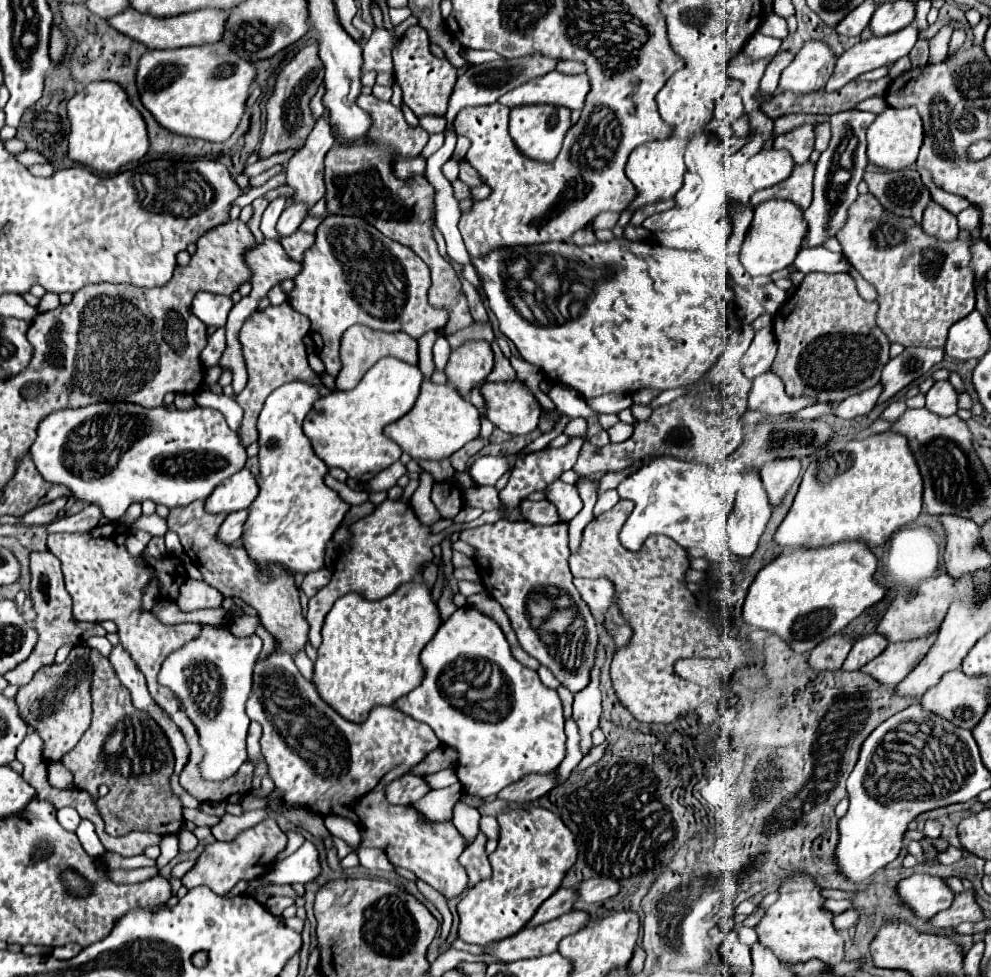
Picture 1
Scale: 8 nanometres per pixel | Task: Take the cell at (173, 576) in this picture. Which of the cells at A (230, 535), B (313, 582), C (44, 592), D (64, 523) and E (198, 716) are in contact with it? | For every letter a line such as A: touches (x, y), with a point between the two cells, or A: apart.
A: apart
B: apart
C: touches (68, 590)
D: touches (74, 532)
E: touches (187, 715)

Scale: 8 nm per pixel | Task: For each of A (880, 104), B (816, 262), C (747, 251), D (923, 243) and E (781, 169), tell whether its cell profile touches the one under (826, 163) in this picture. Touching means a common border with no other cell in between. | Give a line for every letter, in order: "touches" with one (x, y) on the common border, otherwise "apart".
A: touches (865, 110)
B: touches (814, 246)
C: touches (806, 223)
D: touches (845, 215)
E: apart

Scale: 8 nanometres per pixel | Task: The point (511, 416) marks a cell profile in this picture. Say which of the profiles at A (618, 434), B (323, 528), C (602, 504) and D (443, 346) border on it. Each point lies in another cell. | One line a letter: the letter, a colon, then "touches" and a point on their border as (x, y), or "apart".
A: apart
B: apart
C: apart
D: apart

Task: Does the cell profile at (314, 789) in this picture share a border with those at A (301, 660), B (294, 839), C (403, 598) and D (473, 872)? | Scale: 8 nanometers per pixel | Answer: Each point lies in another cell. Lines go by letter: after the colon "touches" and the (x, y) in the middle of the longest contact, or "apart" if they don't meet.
A: touches (299, 670)
B: apart
C: touches (341, 715)
D: touches (462, 865)

